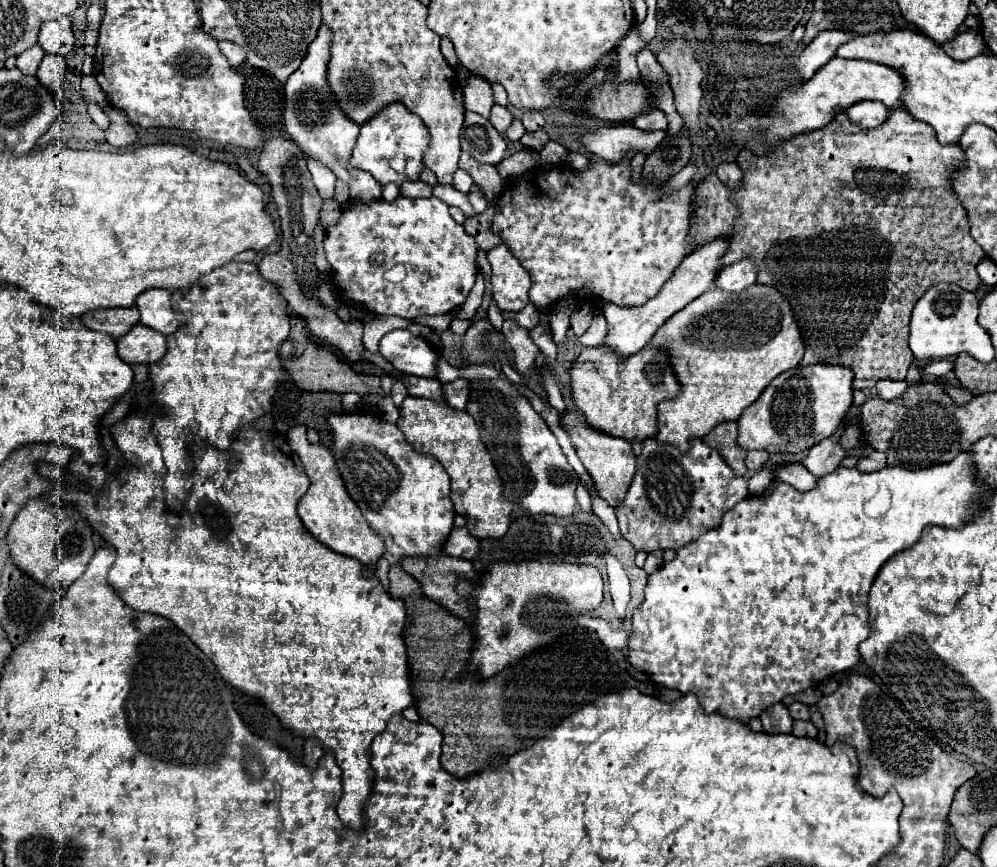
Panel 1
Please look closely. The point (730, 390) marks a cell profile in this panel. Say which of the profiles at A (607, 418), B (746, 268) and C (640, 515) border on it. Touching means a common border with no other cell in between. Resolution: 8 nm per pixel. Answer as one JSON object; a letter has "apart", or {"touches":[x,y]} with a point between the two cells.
{"A":{"touches":[675,376]},"B":{"touches":[733,294]},"C":{"touches":[676,446]}}

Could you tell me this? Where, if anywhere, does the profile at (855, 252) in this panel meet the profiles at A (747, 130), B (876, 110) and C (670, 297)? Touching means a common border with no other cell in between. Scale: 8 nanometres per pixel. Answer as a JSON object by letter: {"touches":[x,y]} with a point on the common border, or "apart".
{"A":{"touches":[789,138]},"B":{"touches":[861,127]},"C":{"touches":[713,241]}}

